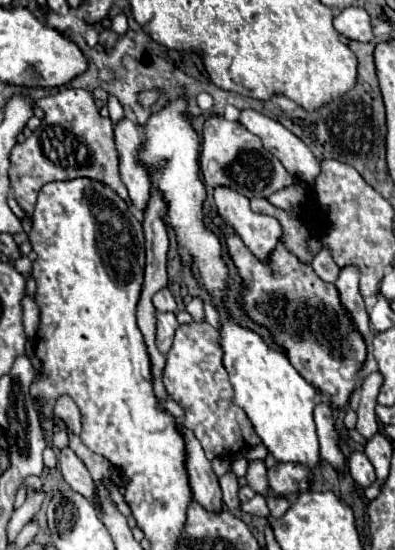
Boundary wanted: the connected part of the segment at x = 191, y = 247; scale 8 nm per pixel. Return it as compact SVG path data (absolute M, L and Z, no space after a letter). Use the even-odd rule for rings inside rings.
M177 99L147 121L147 125L143 127L147 139L139 159L149 165L151 181L157 185L157 189L163 193L163 199L167 201L169 207L167 223L177 231L181 261L193 261L195 265L193 271L197 273L199 283L213 293L217 303L221 303L223 289L229 283L229 277L227 277L227 267L219 257L221 243L203 225L201 203L205 199L205 187L199 181L199 165L197 165L199 137L185 115L185 105L187 105L185 99Z

